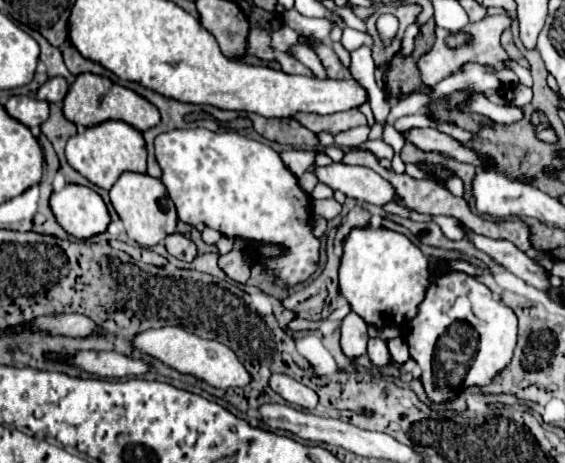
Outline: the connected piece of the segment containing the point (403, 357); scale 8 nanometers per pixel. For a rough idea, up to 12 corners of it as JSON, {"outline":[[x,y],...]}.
{"outline":[[402,338],[388,340],[390,354],[396,362],[410,358]]}

